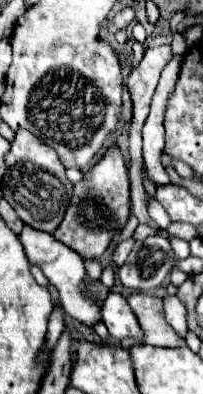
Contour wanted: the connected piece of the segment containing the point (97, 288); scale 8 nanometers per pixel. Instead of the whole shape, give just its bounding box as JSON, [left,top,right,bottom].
[19,224,109,328]

